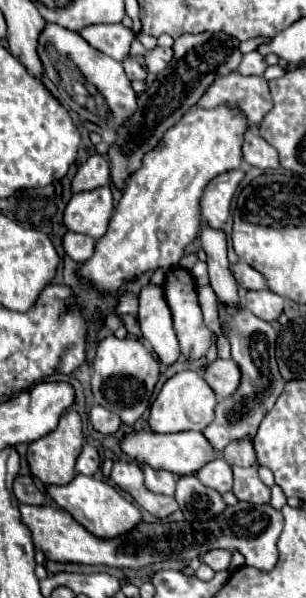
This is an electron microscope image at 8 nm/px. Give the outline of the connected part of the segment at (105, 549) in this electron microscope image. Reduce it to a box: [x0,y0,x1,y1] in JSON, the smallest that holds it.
[21,501,283,571]

